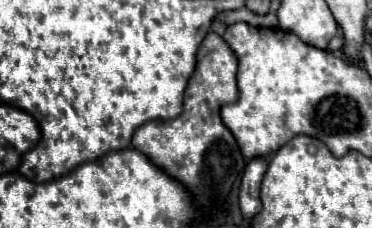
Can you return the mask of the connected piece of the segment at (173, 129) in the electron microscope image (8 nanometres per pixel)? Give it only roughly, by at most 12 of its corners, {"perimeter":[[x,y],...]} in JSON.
{"perimeter":[[210,32],[174,120],[132,136],[204,210],[244,158],[218,118],[238,100],[238,58]]}

